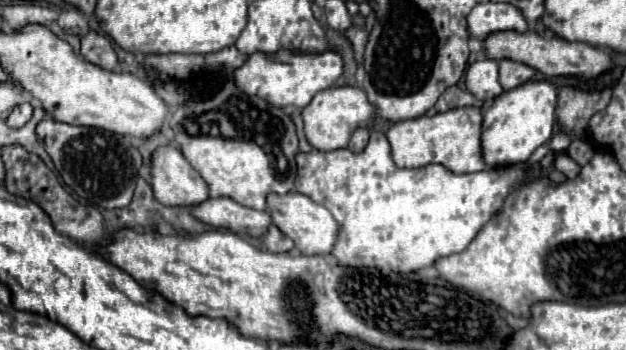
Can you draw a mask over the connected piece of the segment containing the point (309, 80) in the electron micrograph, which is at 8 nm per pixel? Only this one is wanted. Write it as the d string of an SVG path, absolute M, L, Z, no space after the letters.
M256 52L248 56L248 60L236 70L234 76L238 88L250 92L250 96L258 96L278 108L284 106L304 108L318 92L330 88L340 74L342 74L342 58L336 52L324 52L324 54L280 52L276 56Z

